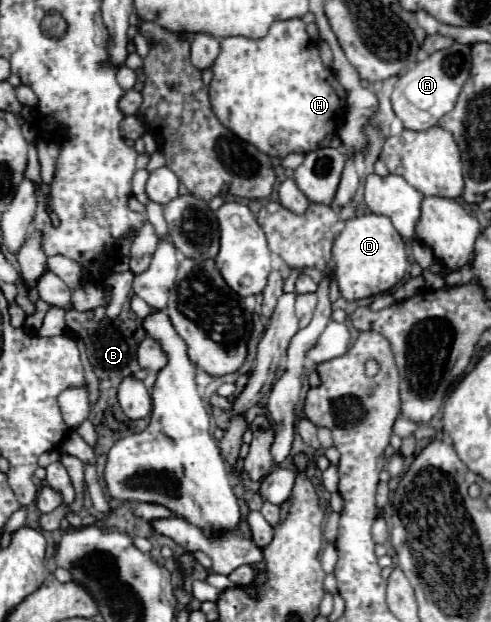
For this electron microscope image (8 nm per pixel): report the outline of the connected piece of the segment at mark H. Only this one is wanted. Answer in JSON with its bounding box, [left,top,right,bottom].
[210,18,346,158]

